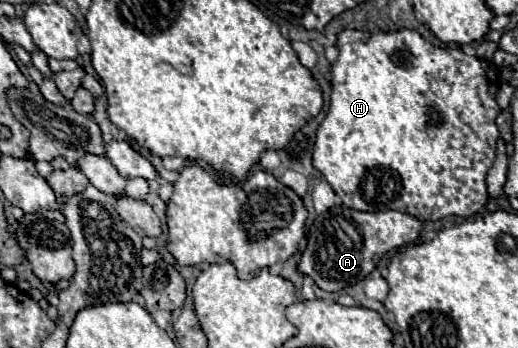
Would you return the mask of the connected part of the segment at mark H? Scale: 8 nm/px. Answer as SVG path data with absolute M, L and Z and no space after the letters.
M345 29L337 37L339 57L331 65L333 81L331 81L331 113L323 119L323 123L317 129L315 135L315 147L313 147L313 167L323 173L323 177L331 183L333 191L341 197L343 205L357 211L403 211L419 221L437 221L447 215L457 217L469 217L483 209L483 205L489 199L487 193L487 171L493 167L495 161L495 141L499 137L499 129L495 125L495 117L501 111L495 97L493 87L487 75L487 67L481 59L463 53L461 49L441 49L425 41L417 31L401 29L395 33L365 33L365 31L353 31Z

